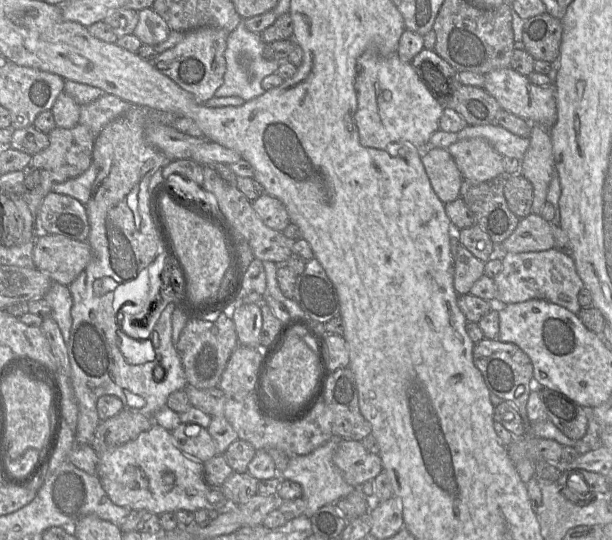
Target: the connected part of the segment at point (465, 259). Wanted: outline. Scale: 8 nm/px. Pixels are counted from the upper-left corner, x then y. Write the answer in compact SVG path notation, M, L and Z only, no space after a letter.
M453 235L451 240L451 254L453 256L453 264L454 264L454 289L458 295L468 294L473 284L484 275L484 266L485 262L481 261L477 257L475 257L469 250L467 250L463 245L461 245L458 241L457 243L453 241Z

